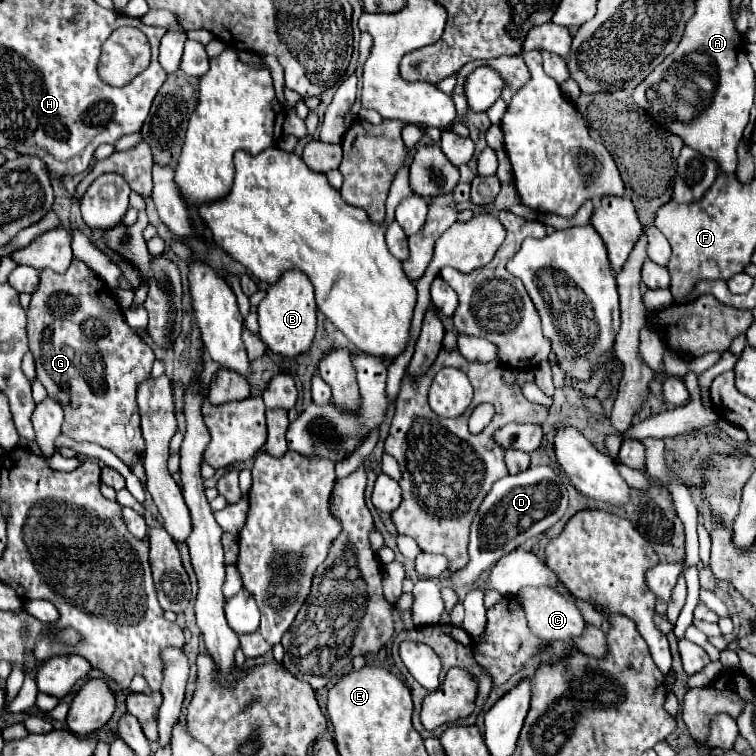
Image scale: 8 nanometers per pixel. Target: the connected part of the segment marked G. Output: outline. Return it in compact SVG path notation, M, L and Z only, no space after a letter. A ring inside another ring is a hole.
M74 259L62 275L52 269L44 269L40 275L40 287L32 293L26 314L27 339L36 361L38 379L46 387L48 397L64 409L62 433L74 441L98 443L118 455L126 465L140 461L144 439L140 433L136 387L140 381L150 377L154 357L152 347L148 347L126 323L108 285L80 259Z

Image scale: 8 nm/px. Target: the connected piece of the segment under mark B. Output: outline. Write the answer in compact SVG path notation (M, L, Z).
M288 271L280 277L278 283L270 285L266 297L258 305L258 323L260 323L260 337L270 349L270 353L280 355L284 359L294 359L306 353L312 347L316 335L316 301L314 301L314 287L304 277L304 273Z

